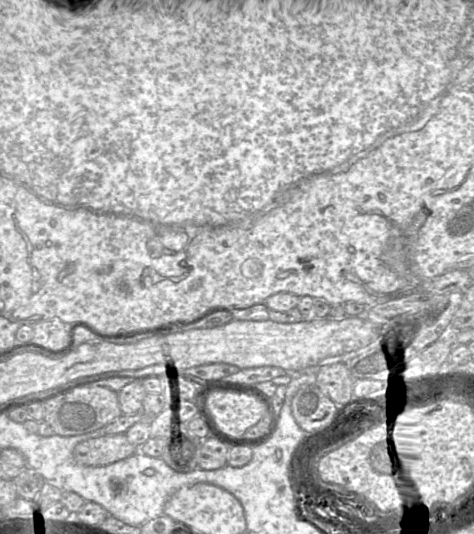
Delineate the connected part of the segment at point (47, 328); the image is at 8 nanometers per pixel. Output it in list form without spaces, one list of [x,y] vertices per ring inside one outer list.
[[[45,320],[33,324],[34,336],[30,341],[50,351],[62,351],[70,345],[71,324],[58,320]]]

